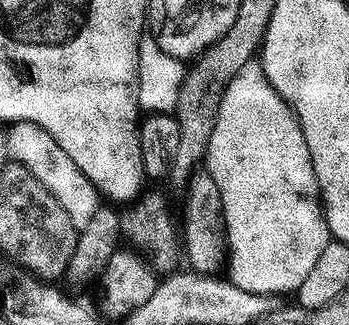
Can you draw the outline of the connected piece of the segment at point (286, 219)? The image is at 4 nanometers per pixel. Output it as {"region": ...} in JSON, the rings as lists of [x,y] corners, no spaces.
{"region":[[[252,59],[245,62],[237,71],[237,75],[229,83],[225,95],[219,104],[219,110],[213,123],[213,135],[209,135],[207,152],[205,154],[205,169],[213,175],[213,183],[217,183],[217,191],[221,191],[221,207],[223,208],[223,227],[227,234],[227,247],[229,250],[229,280],[239,288],[258,290],[259,281],[292,281],[298,283],[305,275],[309,275],[313,263],[317,263],[317,255],[325,251],[329,240],[327,221],[323,218],[323,207],[319,200],[319,184],[313,171],[313,163],[309,155],[309,147],[305,143],[305,135],[299,126],[299,119],[294,109],[284,100],[282,94],[272,85],[270,78],[266,76],[262,64]]]}

